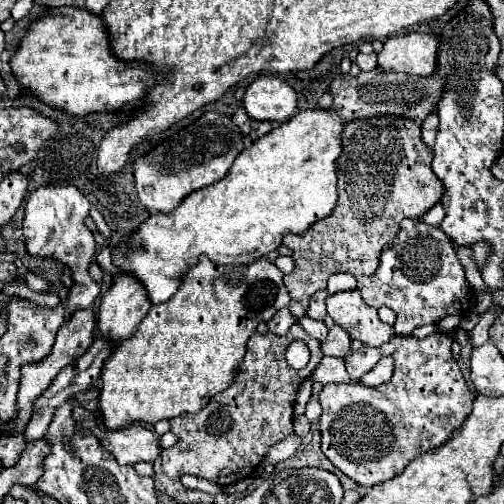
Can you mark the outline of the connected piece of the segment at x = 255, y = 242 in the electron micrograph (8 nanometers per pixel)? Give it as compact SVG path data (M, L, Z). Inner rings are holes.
M302 110L288 118L282 126L258 138L250 148L244 148L234 160L230 172L214 186L200 188L186 196L182 204L170 214L152 214L138 232L130 234L120 246L108 246L96 262L112 274L130 272L138 276L152 300L152 304L166 302L178 290L178 282L188 268L198 264L198 256L205 254L218 264L252 264L274 252L286 232L302 234L314 222L330 216L336 208L336 160L342 154L344 120L336 110Z

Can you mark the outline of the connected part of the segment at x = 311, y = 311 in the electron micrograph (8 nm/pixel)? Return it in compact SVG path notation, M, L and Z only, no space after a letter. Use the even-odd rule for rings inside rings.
M326 290L316 292L310 298L310 308L308 308L306 316L310 316L312 320L324 320L324 316L326 316L326 296L328 296Z

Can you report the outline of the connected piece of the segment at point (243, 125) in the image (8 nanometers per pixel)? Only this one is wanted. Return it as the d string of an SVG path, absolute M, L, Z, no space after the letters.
M238 108L232 120L236 122L236 126L240 128L240 132L242 132L244 136L248 136L248 134L250 134L250 116L246 114L246 110L244 110L244 108Z

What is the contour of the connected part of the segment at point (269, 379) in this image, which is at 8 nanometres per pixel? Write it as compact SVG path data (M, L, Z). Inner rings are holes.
M298 322L284 336L254 332L246 344L246 354L238 366L234 382L224 392L214 396L202 412L182 414L170 420L178 442L172 448L162 450L160 460L164 472L170 478L192 474L220 486L236 484L238 480L250 476L264 460L268 448L294 432L292 404L296 400L298 386L312 374L322 356L320 342L308 336ZM294 340L302 340L310 348L310 364L302 370L294 370L284 358L286 348Z

